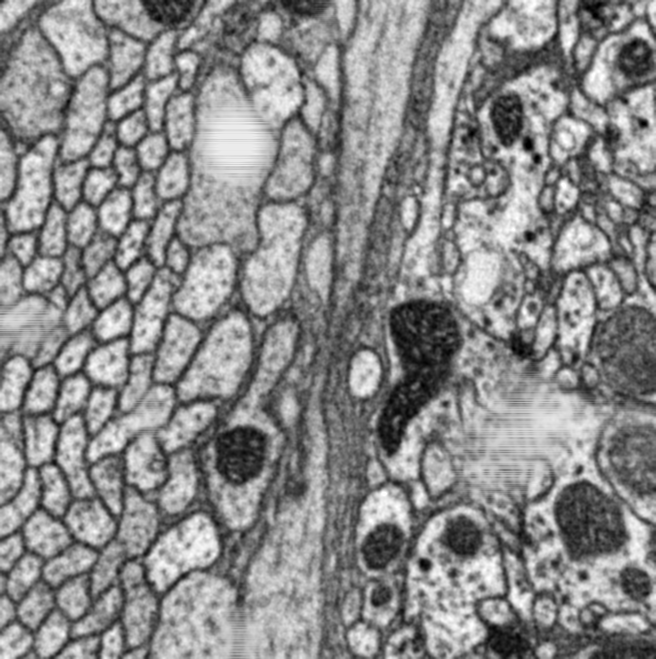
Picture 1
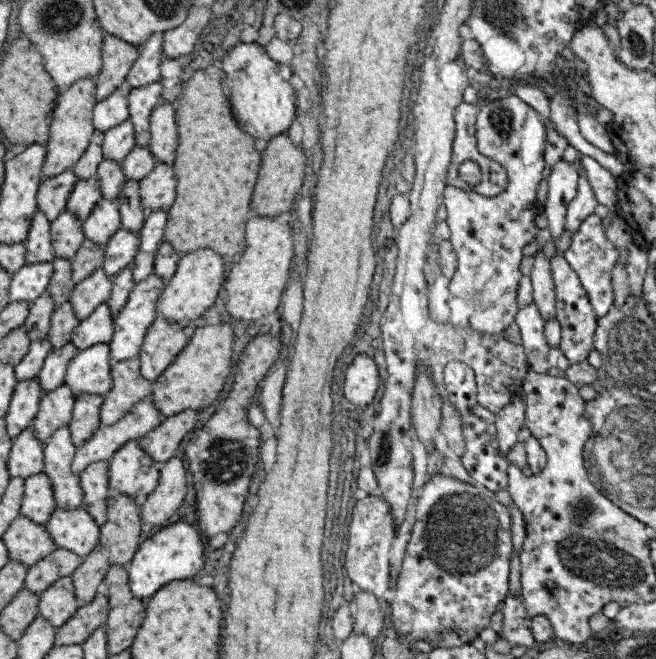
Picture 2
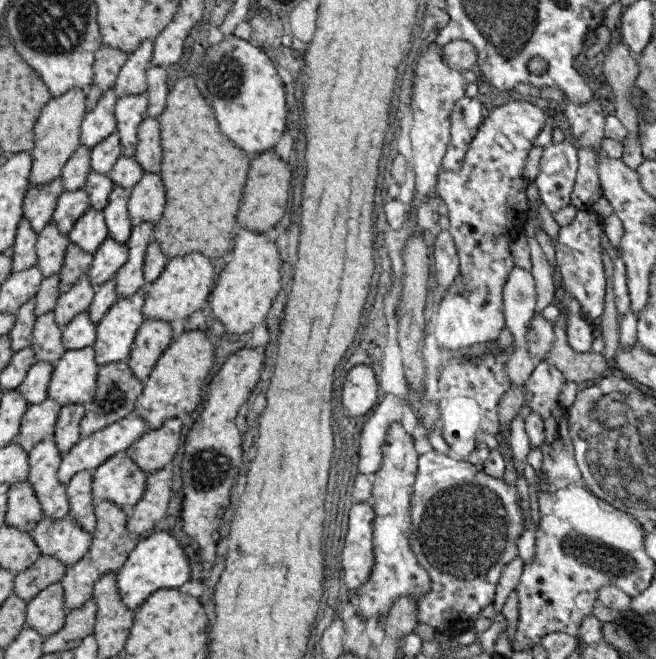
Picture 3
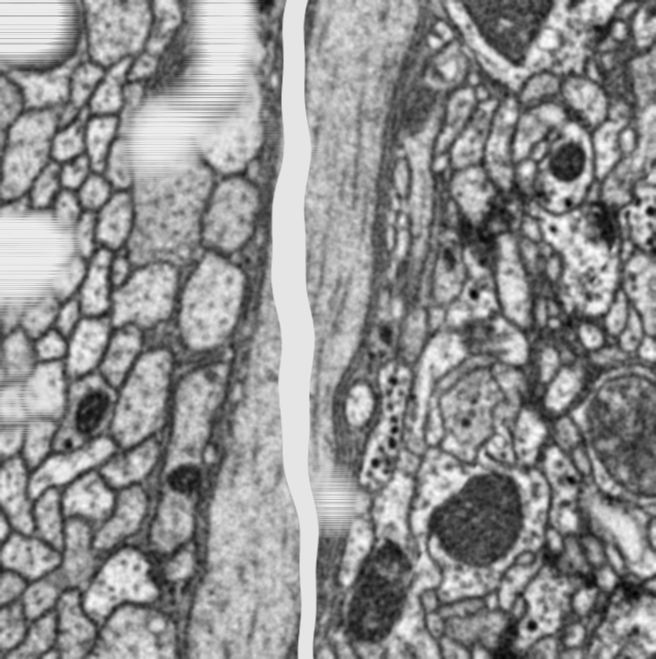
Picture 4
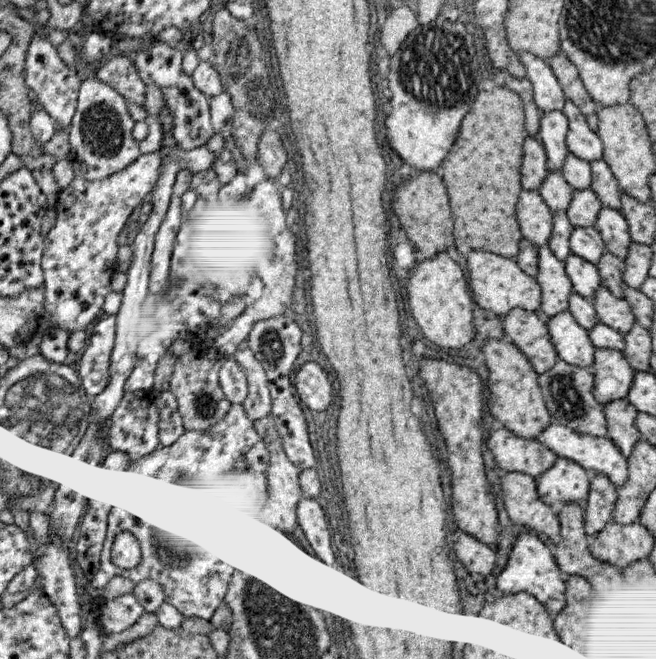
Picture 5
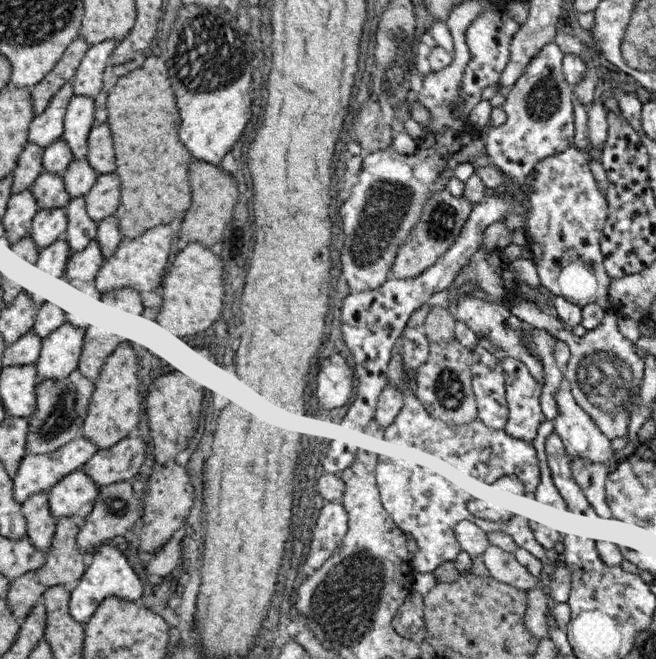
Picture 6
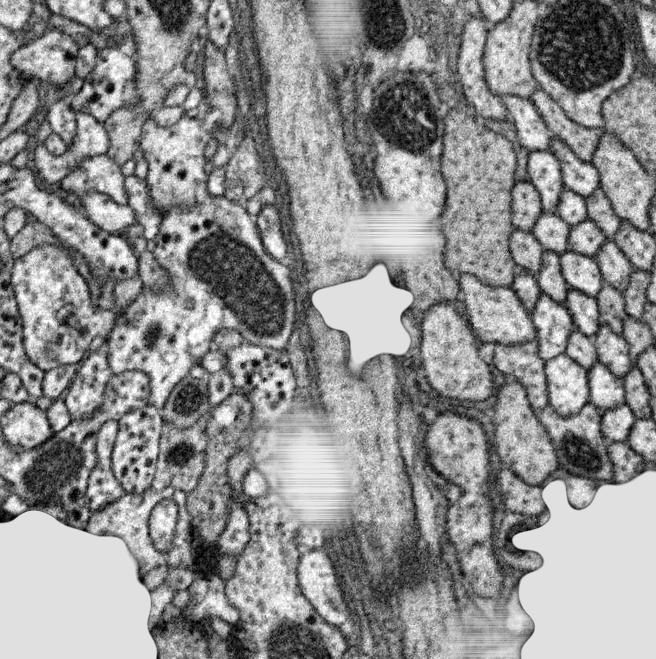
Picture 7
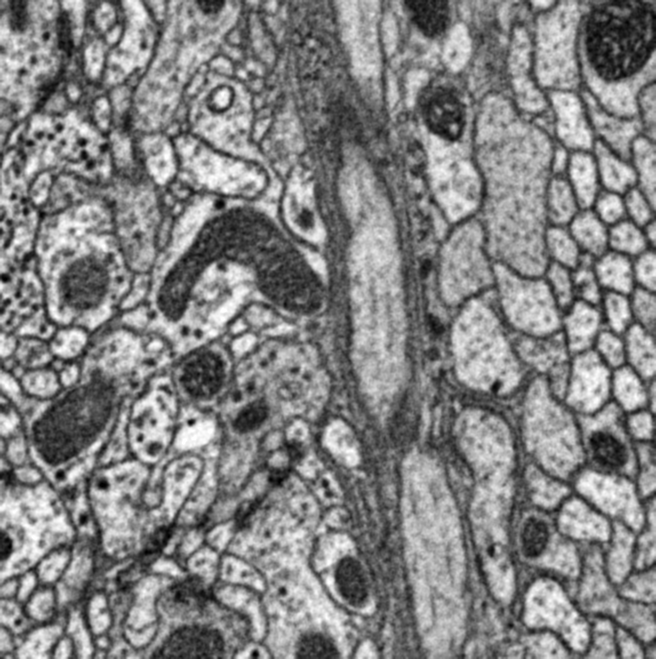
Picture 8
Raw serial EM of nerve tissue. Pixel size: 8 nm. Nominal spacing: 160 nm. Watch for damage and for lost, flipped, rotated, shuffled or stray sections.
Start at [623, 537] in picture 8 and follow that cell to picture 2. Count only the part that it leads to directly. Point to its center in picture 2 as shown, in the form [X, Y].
[93, 480]

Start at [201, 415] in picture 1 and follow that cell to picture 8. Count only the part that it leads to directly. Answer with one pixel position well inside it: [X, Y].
[546, 494]

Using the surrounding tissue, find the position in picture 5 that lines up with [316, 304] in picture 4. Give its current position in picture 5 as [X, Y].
[355, 283]

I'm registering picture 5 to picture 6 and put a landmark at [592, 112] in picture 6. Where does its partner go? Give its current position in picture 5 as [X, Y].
[56, 139]

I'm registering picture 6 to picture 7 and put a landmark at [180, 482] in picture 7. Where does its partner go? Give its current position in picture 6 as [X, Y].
[452, 418]

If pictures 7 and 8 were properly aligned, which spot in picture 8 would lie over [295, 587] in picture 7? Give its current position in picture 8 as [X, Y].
[303, 562]

